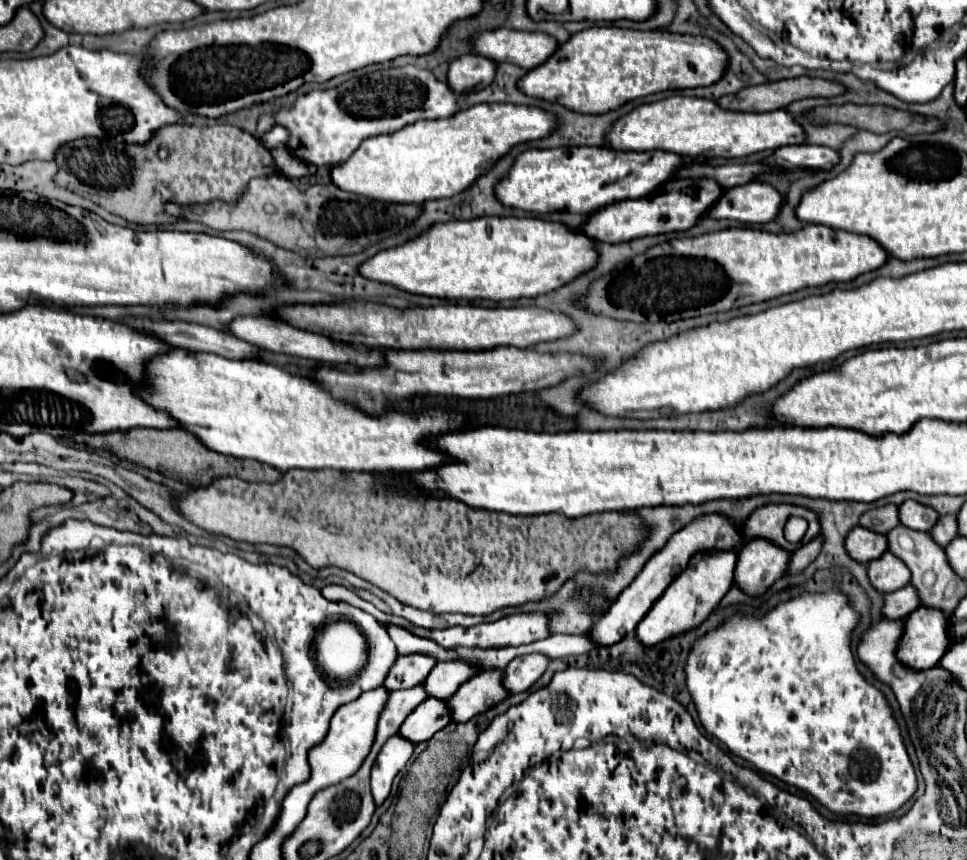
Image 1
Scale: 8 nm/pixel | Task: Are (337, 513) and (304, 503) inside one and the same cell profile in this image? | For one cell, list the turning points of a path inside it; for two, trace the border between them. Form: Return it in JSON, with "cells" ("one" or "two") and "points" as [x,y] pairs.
{"cells":"one","points":[[322,503]]}

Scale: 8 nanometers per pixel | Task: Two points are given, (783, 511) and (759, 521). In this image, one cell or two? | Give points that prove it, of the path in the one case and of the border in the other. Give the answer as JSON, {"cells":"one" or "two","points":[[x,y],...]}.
{"cells":"one","points":[[770,512]]}

